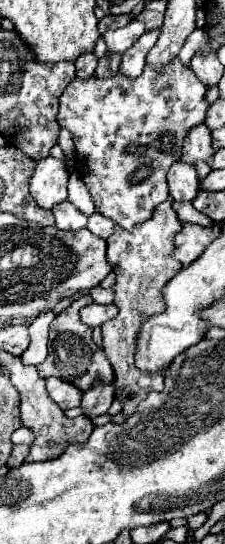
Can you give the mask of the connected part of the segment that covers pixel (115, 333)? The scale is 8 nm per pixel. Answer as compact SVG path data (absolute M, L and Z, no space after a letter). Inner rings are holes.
M166 200L164 204L156 206L154 216L148 222L142 222L134 230L114 228L114 234L108 238L108 262L112 264L112 270L116 274L116 282L112 286L114 290L114 304L118 306L118 316L112 318L108 324L102 326L104 334L104 354L110 360L114 368L114 386L116 386L116 398L122 402L122 414L128 418L134 414L138 402L142 400L146 388L138 384L140 370L136 368L136 332L140 330L140 324L144 316L154 316L156 312L164 312L164 298L162 288L168 284L168 278L176 276L176 272L182 270L180 262L174 262L174 236L180 232L182 224L176 218L176 212L172 210L172 200Z

